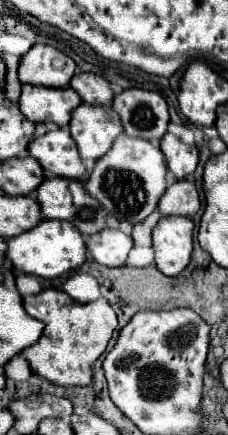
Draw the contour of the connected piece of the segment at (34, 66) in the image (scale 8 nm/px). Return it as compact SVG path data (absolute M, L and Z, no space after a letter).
M35 44L19 62L19 80L21 84L37 84L61 88L69 86L69 80L75 74L75 62L47 44Z

